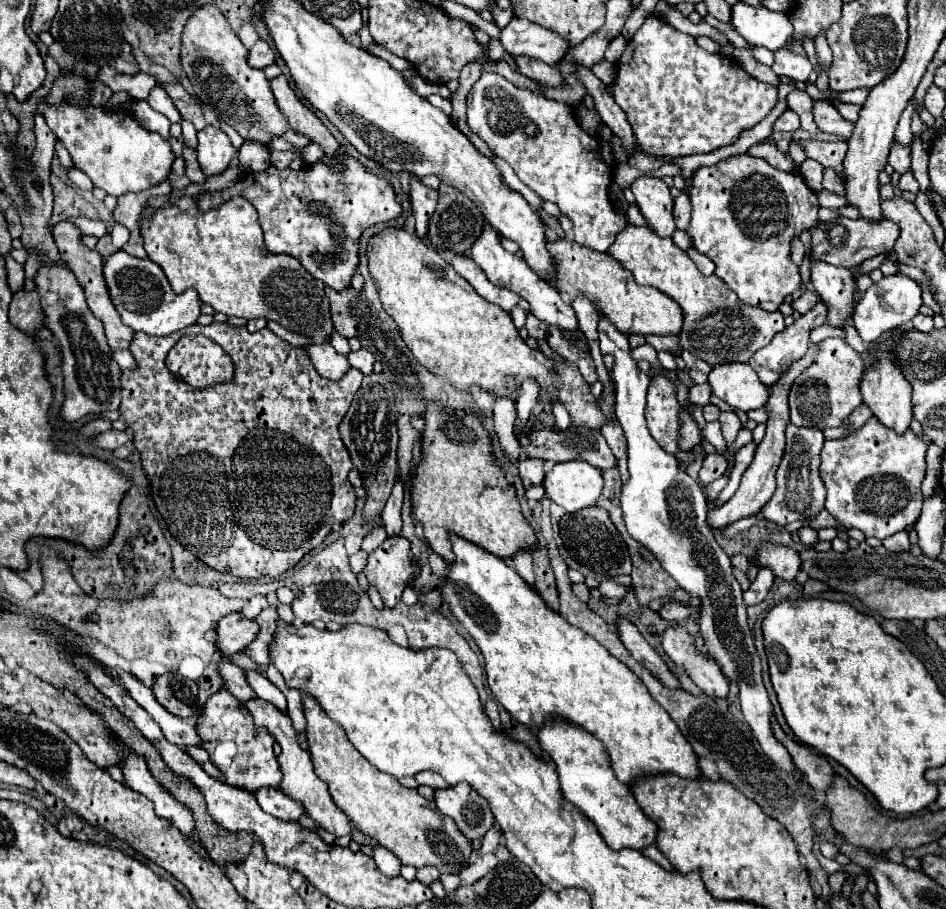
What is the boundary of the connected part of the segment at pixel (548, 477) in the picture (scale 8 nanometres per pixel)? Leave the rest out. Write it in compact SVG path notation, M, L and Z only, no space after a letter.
M587 461L555 463L545 473L545 495L563 507L567 513L575 513L583 507L595 505L603 489L601 471Z

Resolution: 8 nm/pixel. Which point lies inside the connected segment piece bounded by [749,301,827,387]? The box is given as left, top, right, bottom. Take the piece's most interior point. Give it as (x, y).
(787, 346)

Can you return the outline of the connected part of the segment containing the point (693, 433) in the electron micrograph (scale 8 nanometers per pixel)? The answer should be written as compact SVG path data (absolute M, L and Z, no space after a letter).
M685 409L679 410L679 418L683 425L681 425L681 447L685 451L689 451L693 445L697 445L701 441L701 432L700 429L695 423L692 417L689 417L689 413Z

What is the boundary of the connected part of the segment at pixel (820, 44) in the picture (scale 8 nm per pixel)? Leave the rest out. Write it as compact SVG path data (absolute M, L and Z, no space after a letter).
M820 33L815 41L815 50L818 55L819 61L823 66L823 71L826 73L830 70L833 61L832 51L827 43L825 33Z

